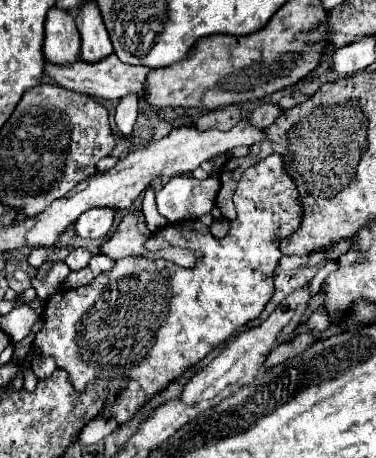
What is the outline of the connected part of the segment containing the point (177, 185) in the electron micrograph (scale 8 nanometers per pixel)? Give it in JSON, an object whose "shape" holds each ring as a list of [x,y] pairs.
{"shape":[[[209,176],[207,180],[195,180],[195,178],[171,178],[157,194],[157,210],[161,216],[165,216],[171,224],[199,218],[203,214],[209,214],[215,206],[215,196],[219,192],[219,180],[215,176]]]}

